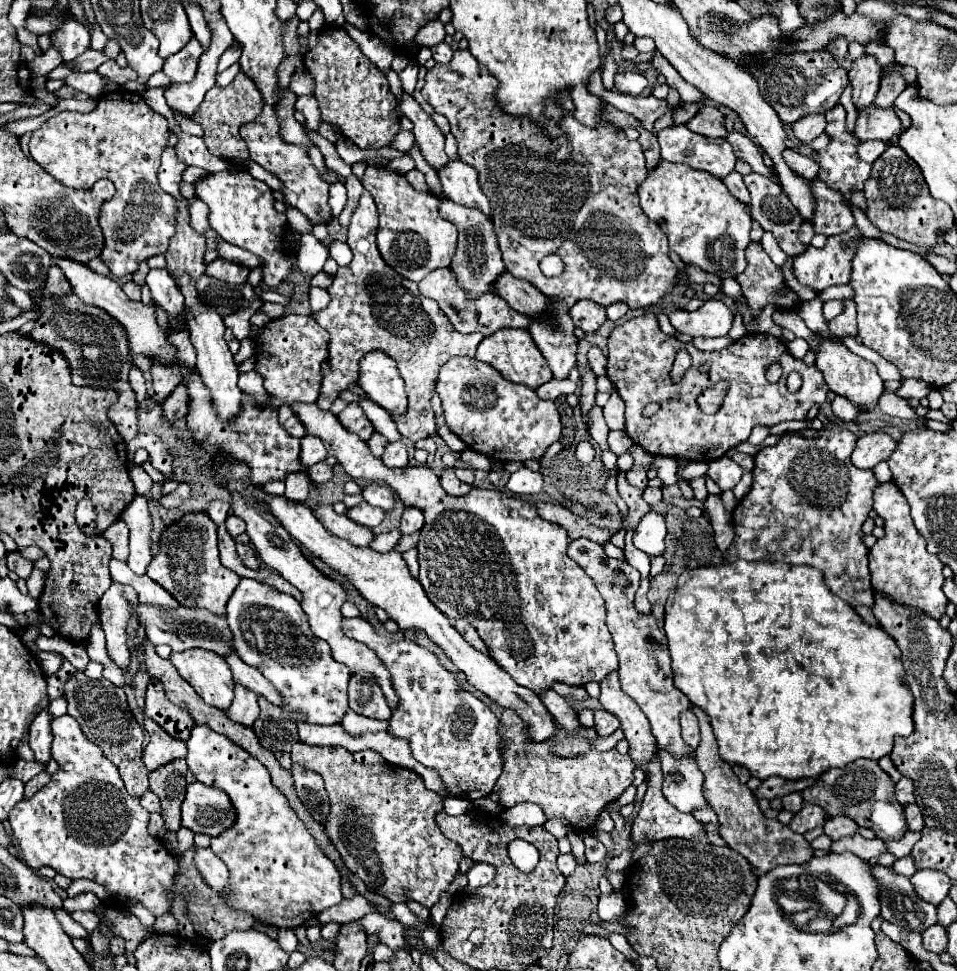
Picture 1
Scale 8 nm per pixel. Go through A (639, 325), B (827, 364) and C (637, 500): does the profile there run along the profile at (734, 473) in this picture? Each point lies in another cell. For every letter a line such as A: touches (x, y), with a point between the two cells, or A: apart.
A: touches (716, 459)
B: apart
C: apart

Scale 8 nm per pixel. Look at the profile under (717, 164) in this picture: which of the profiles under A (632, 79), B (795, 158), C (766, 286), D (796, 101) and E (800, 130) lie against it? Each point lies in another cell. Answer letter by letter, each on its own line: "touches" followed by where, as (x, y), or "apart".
A: apart
B: apart
C: apart
D: apart
E: apart

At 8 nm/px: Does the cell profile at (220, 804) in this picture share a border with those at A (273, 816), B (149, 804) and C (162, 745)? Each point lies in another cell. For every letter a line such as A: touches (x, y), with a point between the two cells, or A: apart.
A: touches (230, 801)
B: apart
C: apart

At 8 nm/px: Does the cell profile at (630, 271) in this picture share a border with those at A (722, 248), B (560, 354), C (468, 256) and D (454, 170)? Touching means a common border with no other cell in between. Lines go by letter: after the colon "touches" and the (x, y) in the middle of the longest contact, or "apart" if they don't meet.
A: touches (648, 216)
B: touches (560, 299)
C: touches (498, 244)
D: touches (479, 184)

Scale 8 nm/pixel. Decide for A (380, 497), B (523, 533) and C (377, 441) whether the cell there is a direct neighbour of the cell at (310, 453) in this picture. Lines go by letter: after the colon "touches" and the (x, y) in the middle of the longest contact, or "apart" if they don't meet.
A: apart
B: touches (320, 439)
C: apart

